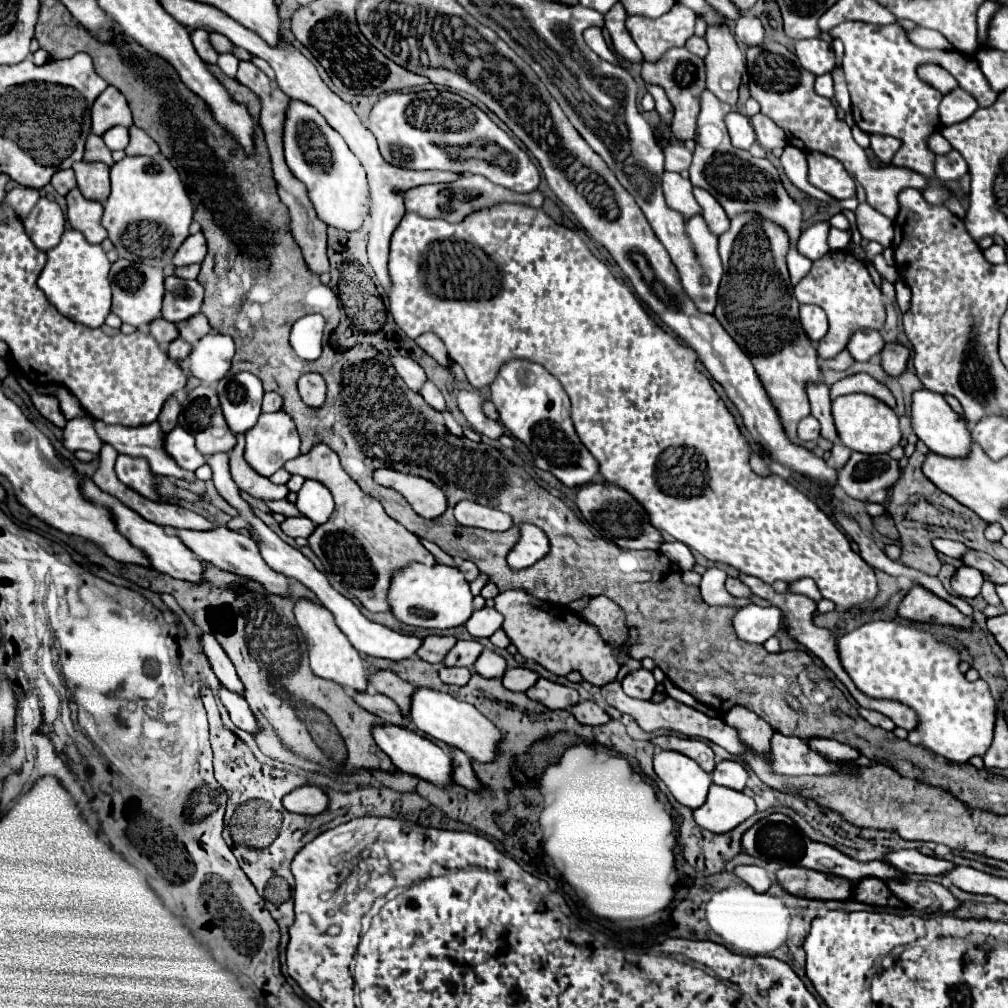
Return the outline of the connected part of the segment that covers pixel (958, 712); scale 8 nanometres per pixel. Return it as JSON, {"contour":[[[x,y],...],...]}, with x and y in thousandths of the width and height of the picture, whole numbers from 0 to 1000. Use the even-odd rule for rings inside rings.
{"contour":[[[870,615],[834,631],[832,651],[856,688],[890,694],[910,706],[912,720],[900,731],[904,738],[918,740],[943,756],[961,756],[965,750],[975,750],[983,740],[989,698],[979,677],[957,675],[951,665],[953,651],[949,643],[906,621]]]}

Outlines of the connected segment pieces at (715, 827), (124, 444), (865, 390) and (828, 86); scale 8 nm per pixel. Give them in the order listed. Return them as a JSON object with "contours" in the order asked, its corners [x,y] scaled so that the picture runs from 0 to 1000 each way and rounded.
{"contours":[[[[707,778],[703,782],[701,796],[695,802],[691,802],[688,810],[695,821],[703,825],[719,827],[731,821],[741,812],[745,812],[749,806],[751,800],[745,790]]],[[[94,417],[94,429],[100,435],[100,438],[112,442],[118,450],[126,452],[140,452],[148,456],[150,466],[156,472],[166,474],[180,474],[186,478],[193,478],[193,468],[182,466],[176,462],[172,454],[164,448],[164,431],[158,425],[158,419],[126,425],[126,423],[110,423],[104,419]]],[[[848,371],[848,373],[836,375],[836,377],[832,377],[830,381],[826,381],[826,383],[824,383],[824,397],[832,395],[832,393],[838,393],[838,391],[848,391],[848,389],[868,393],[870,397],[878,399],[880,403],[888,405],[888,395],[886,395],[886,391],[882,389],[882,385],[878,385],[878,381],[870,379],[870,377],[864,375],[862,371]]],[[[824,73],[811,75],[811,79],[809,79],[809,91],[818,95],[818,97],[822,97],[822,99],[826,99],[828,89],[826,89],[826,77],[824,77]]]]}

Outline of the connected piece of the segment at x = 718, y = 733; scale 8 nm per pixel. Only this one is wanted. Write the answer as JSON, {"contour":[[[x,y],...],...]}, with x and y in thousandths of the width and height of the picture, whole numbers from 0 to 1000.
{"contour":[[[614,675],[604,677],[602,681],[598,681],[598,683],[596,683],[596,688],[598,688],[598,692],[602,694],[604,700],[612,702],[614,706],[626,708],[640,726],[648,726],[648,724],[660,722],[660,724],[668,724],[668,726],[680,728],[680,730],[684,730],[684,732],[699,732],[699,734],[703,734],[703,736],[707,736],[707,738],[713,738],[715,742],[719,742],[719,744],[725,746],[725,748],[733,748],[733,746],[739,748],[739,746],[743,746],[743,742],[733,736],[731,724],[725,722],[725,720],[721,720],[715,712],[705,712],[705,710],[701,710],[701,708],[697,708],[697,706],[693,706],[693,704],[688,704],[688,702],[684,702],[684,700],[680,700],[680,698],[668,694],[668,692],[660,692],[660,694],[656,694],[656,696],[638,696],[638,694],[624,692],[624,690],[620,690],[620,687],[616,685],[616,677],[614,677]]]}

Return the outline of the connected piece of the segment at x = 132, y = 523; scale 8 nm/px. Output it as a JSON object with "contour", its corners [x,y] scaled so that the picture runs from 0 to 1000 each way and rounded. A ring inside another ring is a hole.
{"contour":[[[84,474],[82,482],[84,482],[82,486],[84,486],[86,494],[90,494],[90,496],[96,498],[96,500],[104,500],[104,502],[110,504],[110,508],[112,508],[112,512],[114,512],[116,526],[122,528],[122,532],[126,532],[128,538],[134,540],[134,544],[142,546],[142,548],[148,552],[148,556],[150,556],[150,560],[152,560],[154,565],[158,565],[158,567],[162,567],[162,569],[166,569],[166,571],[172,571],[172,573],[176,573],[176,575],[191,577],[191,579],[201,579],[201,577],[203,577],[199,556],[176,534],[176,530],[164,528],[164,524],[142,516],[140,512],[136,512],[136,508],[132,508],[132,506],[128,506],[126,502],[118,500],[116,494],[112,494],[112,492],[108,492],[108,490],[100,488],[100,486],[90,478],[90,474]]]}

